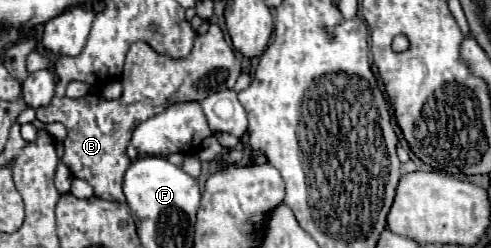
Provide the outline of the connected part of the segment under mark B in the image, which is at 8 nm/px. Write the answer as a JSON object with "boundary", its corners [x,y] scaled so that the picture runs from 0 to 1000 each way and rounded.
{"boundary":[[[430,97],[418,145],[397,153],[389,218],[365,242],[320,218],[299,169],[275,169],[259,210],[255,282],[246,298],[246,395],[218,403],[206,395],[206,379],[177,379],[165,395],[112,387],[100,427],[75,444],[75,484],[88,500],[128,492],[136,516],[136,556],[128,573],[128,661],[153,718],[181,734],[198,798],[255,815],[246,742],[251,702],[267,661],[255,613],[267,532],[291,484],[328,460],[360,411],[409,411],[446,363],[475,355],[487,298],[491,266],[470,177],[458,169],[450,113],[442,97]]]}

